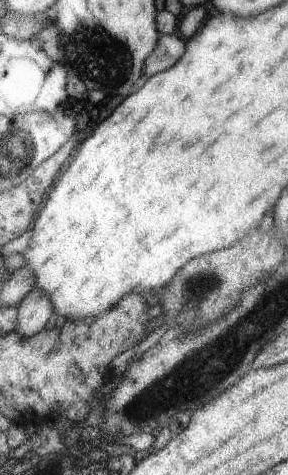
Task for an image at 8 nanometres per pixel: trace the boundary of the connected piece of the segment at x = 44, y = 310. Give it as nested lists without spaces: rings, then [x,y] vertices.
[[[34,286],[18,304],[16,332],[23,338],[31,338],[45,328],[49,318],[55,315],[49,292]]]

